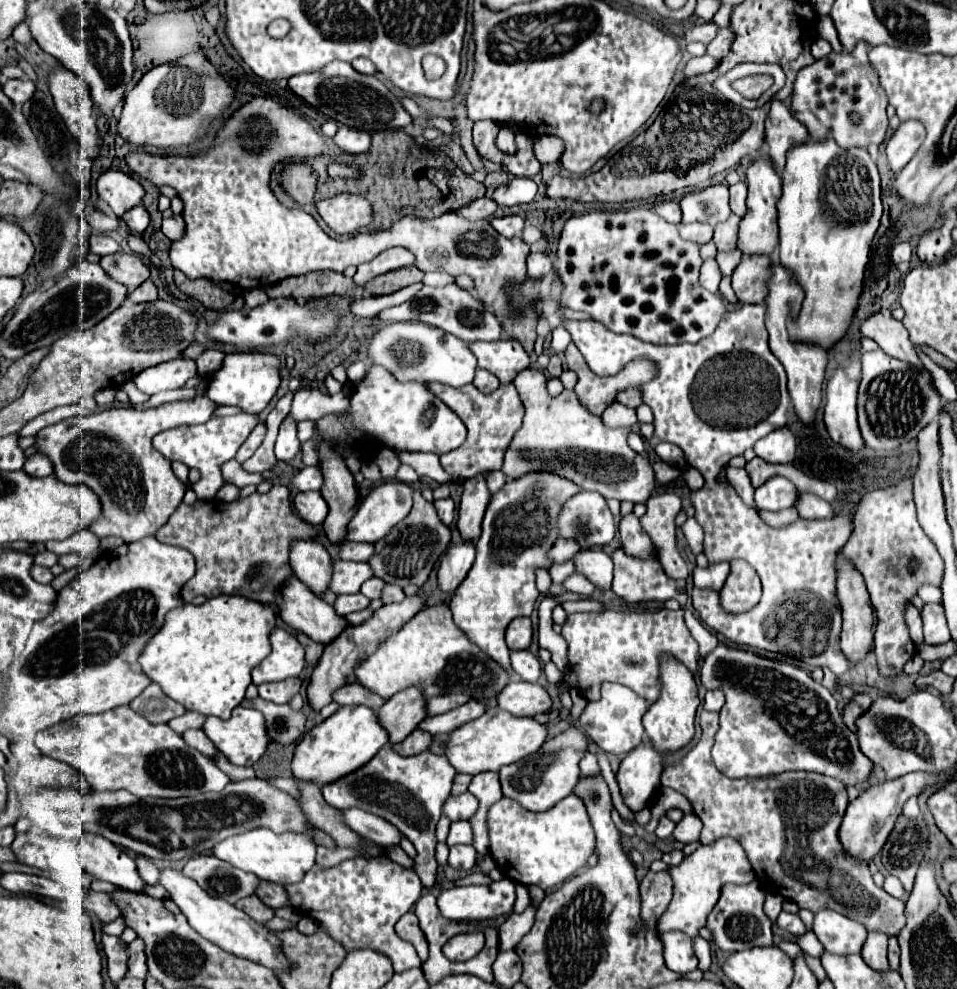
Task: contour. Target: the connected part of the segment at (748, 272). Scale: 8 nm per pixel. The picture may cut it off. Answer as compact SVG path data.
M744 254L732 274L732 288L742 304L764 302L770 258L762 254Z

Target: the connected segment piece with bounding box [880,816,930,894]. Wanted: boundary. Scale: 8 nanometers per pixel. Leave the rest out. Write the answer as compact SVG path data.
M900 816L892 834L888 836L888 842L880 850L886 872L894 874L902 882L906 894L912 890L916 870L928 850L928 844L930 840L924 820L910 820Z

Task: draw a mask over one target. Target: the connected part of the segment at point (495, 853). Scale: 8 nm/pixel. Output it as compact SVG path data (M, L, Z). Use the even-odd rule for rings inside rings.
M574 794L560 800L548 812L530 812L520 808L518 802L502 798L490 806L486 826L490 836L490 856L502 876L524 886L540 886L542 890L550 890L582 870L596 844L586 806Z

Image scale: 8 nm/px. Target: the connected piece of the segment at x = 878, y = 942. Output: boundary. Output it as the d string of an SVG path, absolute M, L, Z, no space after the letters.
M868 932L868 938L862 946L862 958L864 962L874 968L874 970L888 970L888 958L886 958L886 946L888 946L888 936L880 932Z

